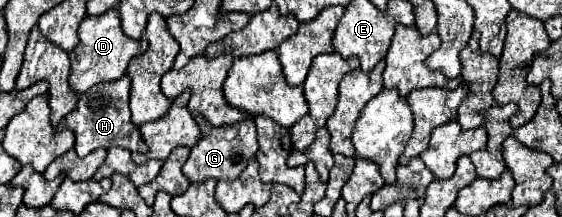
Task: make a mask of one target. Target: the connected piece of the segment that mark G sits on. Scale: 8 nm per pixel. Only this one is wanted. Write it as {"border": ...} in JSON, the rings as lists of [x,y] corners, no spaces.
{"border":[[[192,113],[194,121],[198,123],[202,137],[196,147],[192,147],[188,161],[184,163],[182,171],[188,177],[190,183],[204,183],[208,179],[228,179],[234,181],[238,175],[246,169],[248,161],[256,157],[258,151],[258,141],[256,141],[256,125],[254,119],[242,119],[236,125],[226,125],[226,127],[210,127],[208,121],[200,113]]]}

